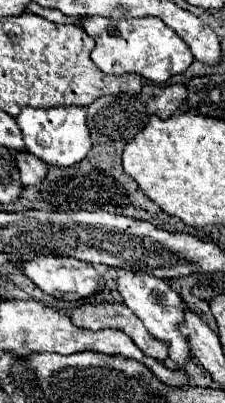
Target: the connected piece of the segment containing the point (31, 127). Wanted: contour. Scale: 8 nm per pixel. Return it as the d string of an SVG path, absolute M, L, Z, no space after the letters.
M24 107L16 117L16 123L22 129L26 149L48 165L72 167L80 163L92 147L86 125L86 107L48 107L48 109Z

